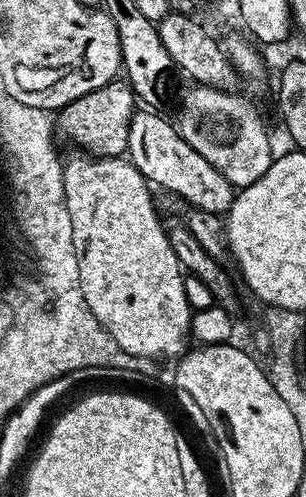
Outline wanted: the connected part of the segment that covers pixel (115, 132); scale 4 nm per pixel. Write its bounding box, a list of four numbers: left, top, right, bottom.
[56,79,136,157]

